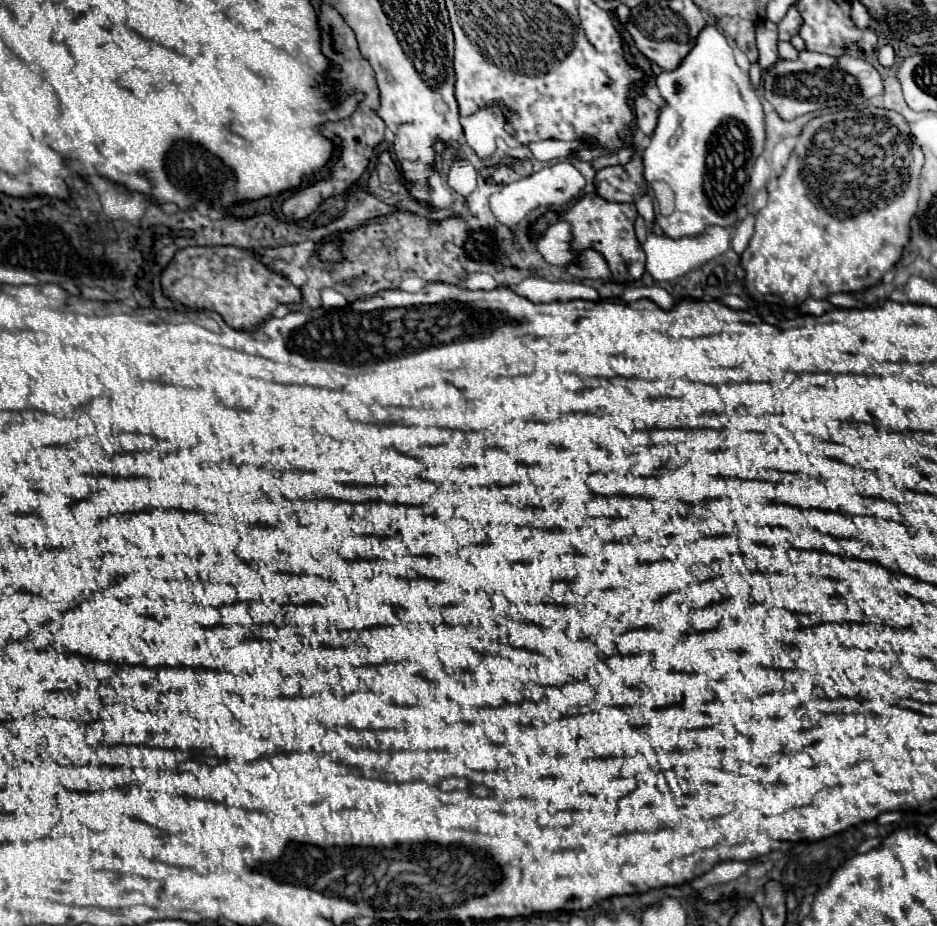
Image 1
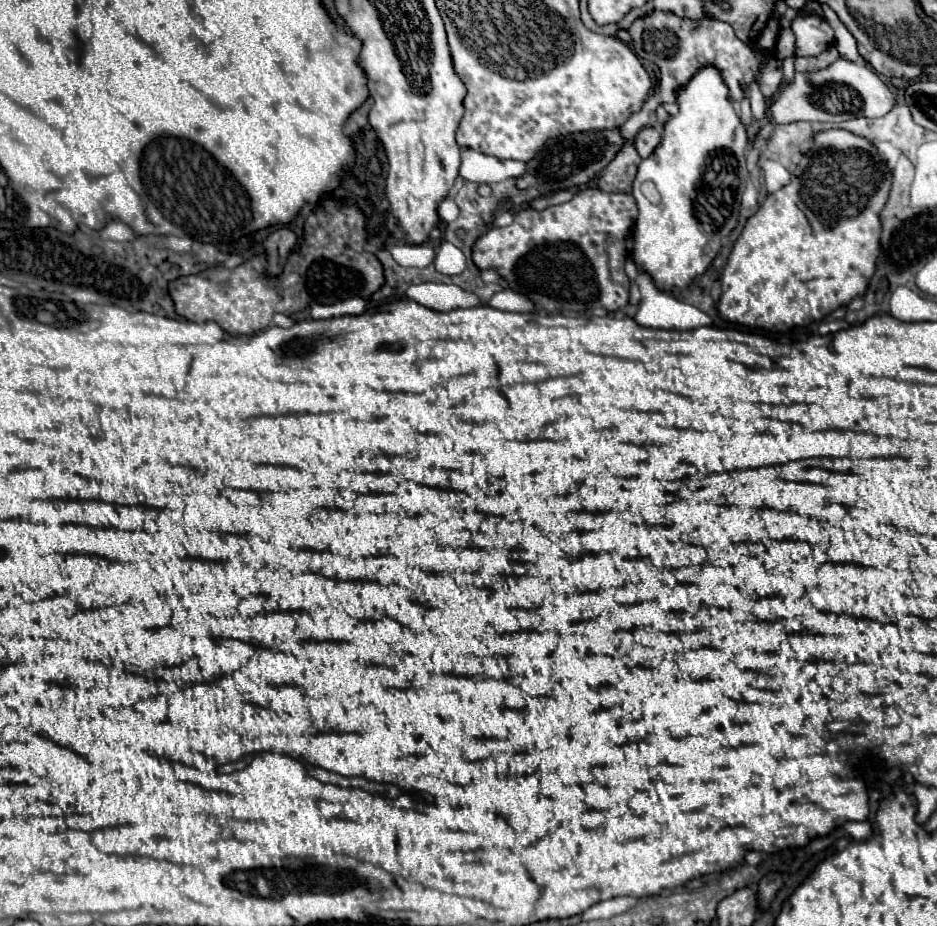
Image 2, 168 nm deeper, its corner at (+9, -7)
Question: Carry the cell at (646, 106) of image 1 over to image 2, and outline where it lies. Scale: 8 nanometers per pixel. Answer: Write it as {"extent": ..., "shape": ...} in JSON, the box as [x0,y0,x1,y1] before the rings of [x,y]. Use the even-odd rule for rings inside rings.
{"extent":[635,126,661,158],"shape":[[[645,126],[635,136],[635,148],[637,148],[637,152],[639,152],[641,158],[647,158],[657,148],[659,142],[661,142],[661,134],[657,132],[655,126]]]}

